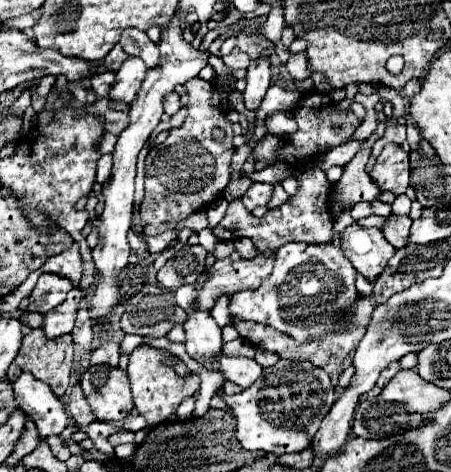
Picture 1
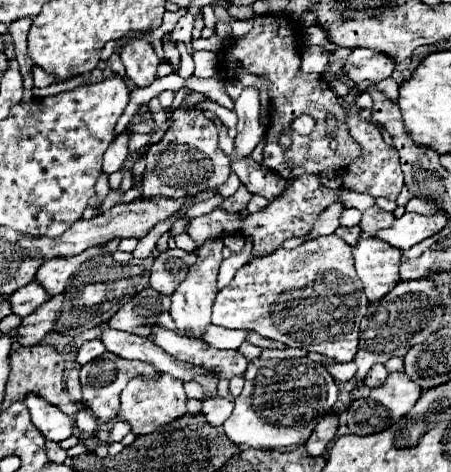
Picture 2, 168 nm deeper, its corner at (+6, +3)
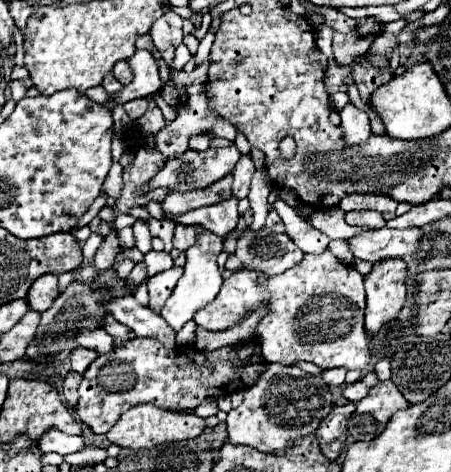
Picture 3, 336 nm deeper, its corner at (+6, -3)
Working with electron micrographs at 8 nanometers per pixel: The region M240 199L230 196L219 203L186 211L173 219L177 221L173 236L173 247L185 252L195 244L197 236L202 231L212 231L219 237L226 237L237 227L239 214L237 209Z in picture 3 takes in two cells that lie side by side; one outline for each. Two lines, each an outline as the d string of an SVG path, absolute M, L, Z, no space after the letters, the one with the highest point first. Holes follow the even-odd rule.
M230 196L214 205L186 211L184 215L173 219L178 224L200 224L205 230L224 238L237 227L239 218L242 217L237 209L239 201L240 199Z
M177 224L173 236L173 247L180 252L185 252L195 244L200 232L206 231L200 224Z

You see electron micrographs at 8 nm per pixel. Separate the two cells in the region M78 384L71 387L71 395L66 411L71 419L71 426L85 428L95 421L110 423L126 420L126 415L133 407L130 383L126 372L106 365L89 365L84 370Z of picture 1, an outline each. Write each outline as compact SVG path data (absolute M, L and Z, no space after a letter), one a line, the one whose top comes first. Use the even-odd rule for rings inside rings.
M89 365L79 380L86 404L97 420L122 422L133 407L126 372L106 365Z
M76 384L71 387L71 395L69 396L69 403L66 411L71 419L71 426L78 429L85 428L95 421L95 416L90 412L89 404L86 404L84 392L82 392L81 385Z

